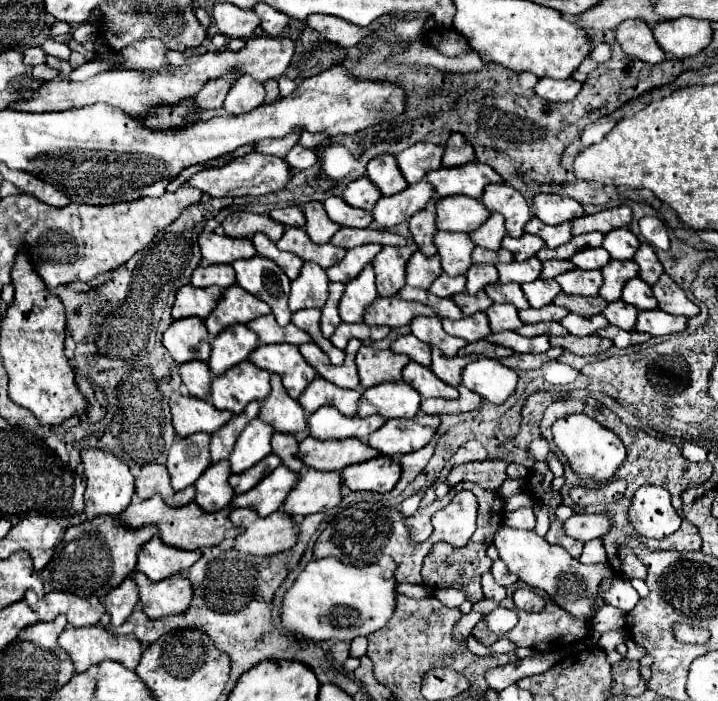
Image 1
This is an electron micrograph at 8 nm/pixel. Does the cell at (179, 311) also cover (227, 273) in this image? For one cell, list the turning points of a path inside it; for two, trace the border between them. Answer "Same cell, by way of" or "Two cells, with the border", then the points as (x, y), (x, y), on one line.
Two cells, with the border (190, 282), (196, 288), (218, 287), (221, 288), (222, 291)

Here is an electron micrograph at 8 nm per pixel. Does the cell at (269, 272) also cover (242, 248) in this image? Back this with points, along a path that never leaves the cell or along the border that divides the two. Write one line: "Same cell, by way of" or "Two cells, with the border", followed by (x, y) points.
Two cells, with the border (232, 265), (232, 262), (235, 262), (236, 260), (250, 259), (257, 255)

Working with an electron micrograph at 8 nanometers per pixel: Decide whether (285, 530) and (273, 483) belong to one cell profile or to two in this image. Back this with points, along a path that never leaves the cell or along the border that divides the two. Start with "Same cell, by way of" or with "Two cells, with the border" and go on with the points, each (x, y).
Two cells, with the border (231, 509), (247, 508), (254, 510), (261, 517), (269, 516), (272, 512), (277, 512), (281, 509)

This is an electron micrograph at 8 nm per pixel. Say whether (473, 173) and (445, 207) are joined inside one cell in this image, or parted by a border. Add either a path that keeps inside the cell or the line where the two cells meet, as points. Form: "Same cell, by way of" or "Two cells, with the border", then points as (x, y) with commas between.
Two cells, with the border (438, 198), (452, 197), (455, 195), (464, 195), (469, 196), (470, 198), (481, 199)

